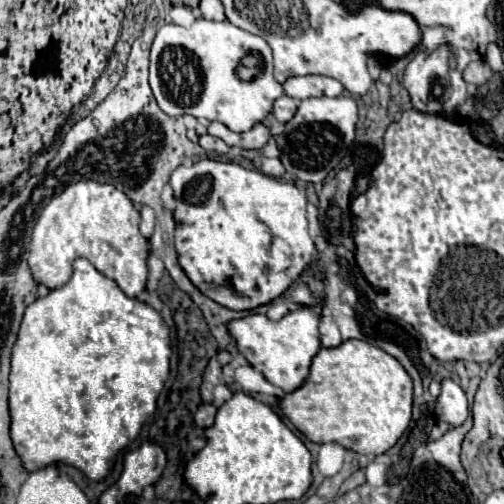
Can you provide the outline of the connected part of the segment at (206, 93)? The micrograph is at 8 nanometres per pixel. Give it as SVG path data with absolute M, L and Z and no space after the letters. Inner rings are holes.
M196 19L190 27L164 25L156 33L150 51L150 87L166 115L188 113L198 119L220 121L236 133L250 131L272 111L274 101L284 95L282 85L272 75L272 49L268 43L262 37L242 31L228 21L216 23L208 19Z

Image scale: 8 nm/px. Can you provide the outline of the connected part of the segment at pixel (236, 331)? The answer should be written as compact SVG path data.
M300 305L288 311L280 321L272 321L266 315L254 313L230 321L230 337L234 337L238 351L246 361L258 369L270 383L278 385L284 393L298 389L308 377L312 357L320 351L320 313L314 307Z

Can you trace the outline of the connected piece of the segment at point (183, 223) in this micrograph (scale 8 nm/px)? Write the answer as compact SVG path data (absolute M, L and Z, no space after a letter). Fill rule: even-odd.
M200 159L194 165L180 165L170 175L176 209L176 251L188 279L216 303L234 309L256 309L280 297L312 263L316 247L308 233L306 197L294 183L268 177L256 169L244 169L236 163Z

